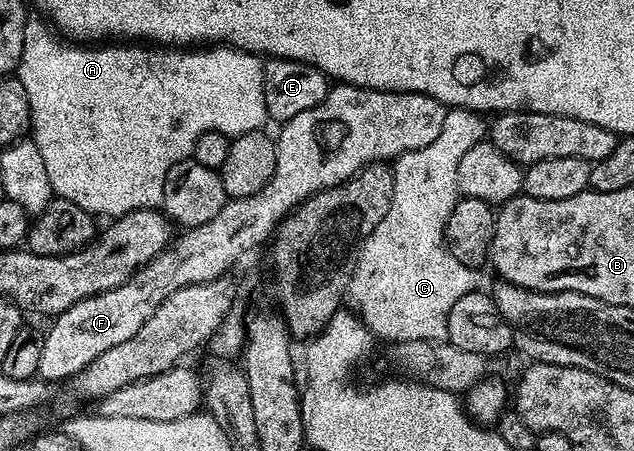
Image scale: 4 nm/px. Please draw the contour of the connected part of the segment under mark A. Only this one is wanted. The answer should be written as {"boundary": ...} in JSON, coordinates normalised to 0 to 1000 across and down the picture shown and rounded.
{"boundary":[[[43,47],[38,62],[38,115],[25,169],[32,186],[38,186],[38,204],[44,204],[50,313],[57,319],[57,328],[63,328],[63,346],[69,346],[69,373],[76,373],[76,399],[87,432],[109,448],[118,448],[140,475],[185,479],[210,466],[241,466],[254,459],[259,399],[265,381],[278,364],[295,357],[304,344],[306,315],[315,302],[322,302],[322,293],[347,293],[364,302],[396,297],[399,288],[413,288],[418,271],[423,271],[413,157],[416,137],[409,122],[397,120],[391,111],[374,111],[371,102],[361,98],[331,98],[323,106],[237,106],[243,111],[229,111],[224,104],[229,100],[224,98],[180,98],[186,102],[112,98],[93,82],[71,47],[66,49]]]}

